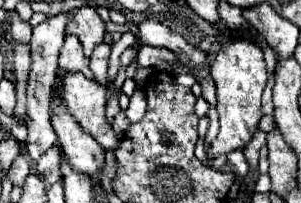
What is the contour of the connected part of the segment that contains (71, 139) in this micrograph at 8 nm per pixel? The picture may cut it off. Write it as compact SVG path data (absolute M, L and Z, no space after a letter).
M52 92L52 126L60 140L60 148L72 168L98 178L104 166L104 148L90 136L62 104L60 92Z

